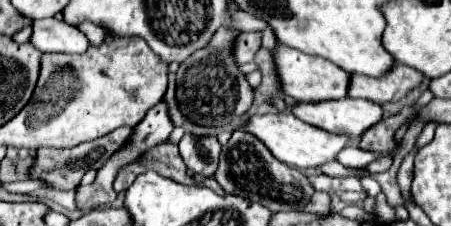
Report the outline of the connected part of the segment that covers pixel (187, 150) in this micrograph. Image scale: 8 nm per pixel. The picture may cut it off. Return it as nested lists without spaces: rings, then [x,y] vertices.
[[[184,135],[180,141],[180,155],[186,163],[186,167],[194,175],[202,177],[214,177],[218,169],[218,157],[222,151],[222,145],[216,137],[192,137]]]

